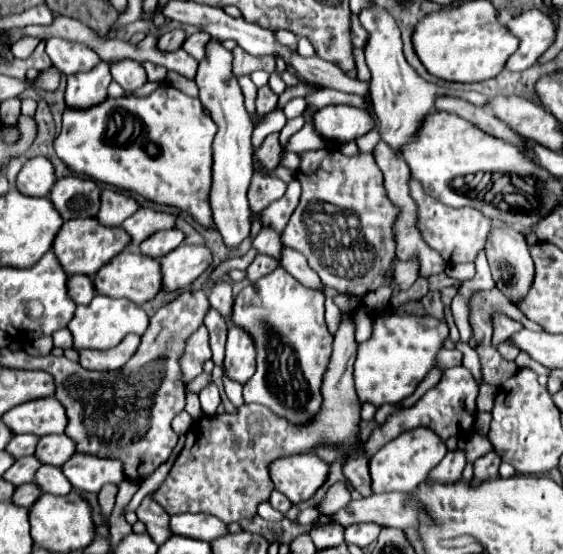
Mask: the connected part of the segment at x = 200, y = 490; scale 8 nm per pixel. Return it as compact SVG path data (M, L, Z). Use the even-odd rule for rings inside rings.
M344 313L342 323L334 335L334 351L328 363L328 369L324 373L324 381L320 387L322 393L322 409L316 415L316 421L312 425L292 425L290 421L284 421L284 417L276 417L268 407L264 405L242 405L234 413L222 413L214 417L200 417L192 423L192 427L186 433L184 449L180 451L178 459L174 461L166 481L154 491L154 501L162 505L162 509L168 515L176 513L208 513L218 517L224 523L240 523L242 519L252 519L256 515L256 509L262 501L268 501L274 485L268 473L268 465L280 457L290 455L304 455L314 453L320 445L352 445L360 443L358 437L358 425L360 425L360 401L354 391L352 381L352 365L356 359L356 341L354 341L354 323L348 313Z

